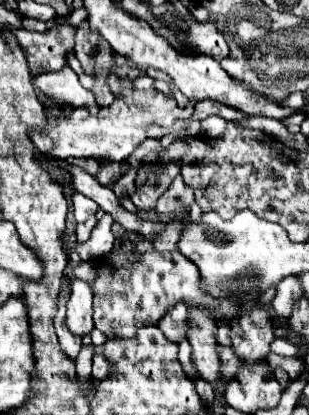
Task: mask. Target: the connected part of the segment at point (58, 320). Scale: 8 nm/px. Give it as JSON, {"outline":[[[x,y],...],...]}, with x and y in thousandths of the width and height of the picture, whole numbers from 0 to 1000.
{"outline":[[[201,706],[194,720],[188,720],[188,754],[175,764],[175,783],[181,783],[181,807],[188,807],[188,822],[194,822],[194,836],[207,846],[207,855],[220,855],[227,865],[246,865],[252,860],[252,846],[265,836],[265,817],[259,812],[239,812],[220,793],[214,793],[214,725],[220,725],[220,711]]]}

